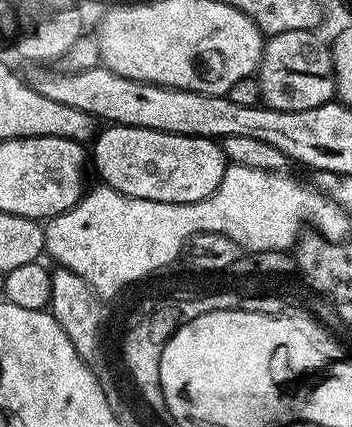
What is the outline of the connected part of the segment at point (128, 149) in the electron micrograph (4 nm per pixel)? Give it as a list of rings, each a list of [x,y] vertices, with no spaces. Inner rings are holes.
[[[110,124],[97,133],[92,141],[92,168],[102,175],[101,183],[108,188],[114,188],[120,194],[164,202],[165,204],[187,204],[200,202],[208,198],[220,186],[220,178],[224,178],[224,170],[228,163],[219,141],[200,138],[199,136],[181,136],[168,134],[160,130],[144,130],[136,126]]]

